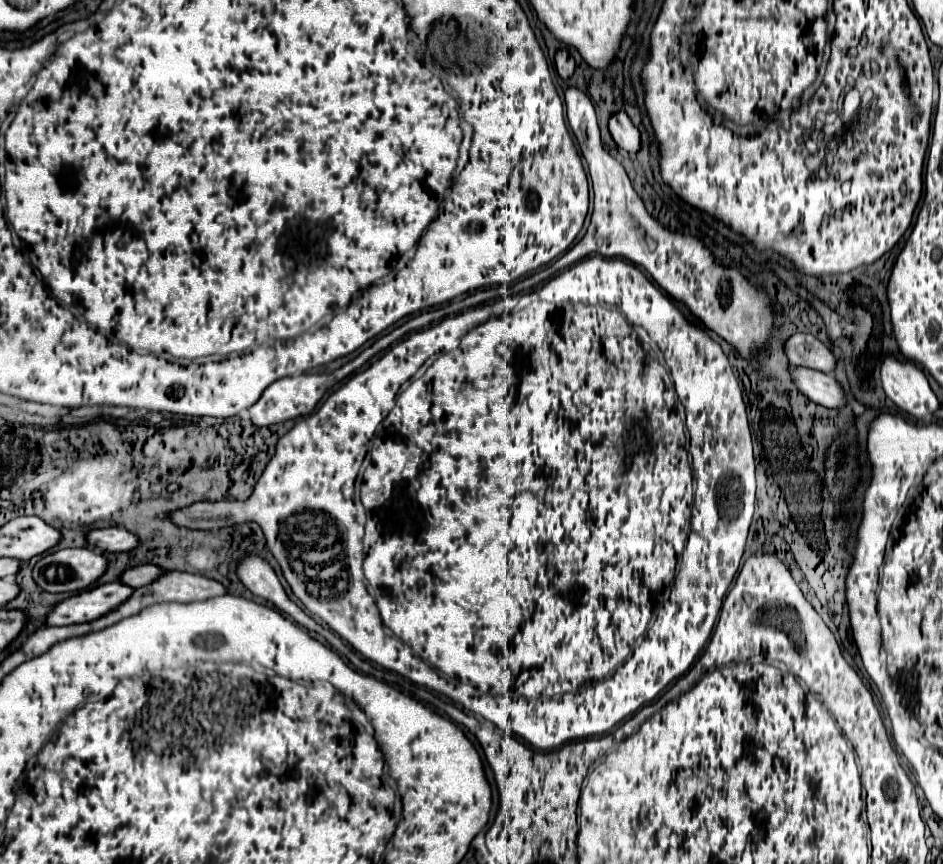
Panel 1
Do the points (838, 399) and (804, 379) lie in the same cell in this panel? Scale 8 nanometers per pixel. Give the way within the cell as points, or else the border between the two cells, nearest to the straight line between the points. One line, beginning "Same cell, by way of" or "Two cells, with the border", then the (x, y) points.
Same cell, by way of (820, 393)

